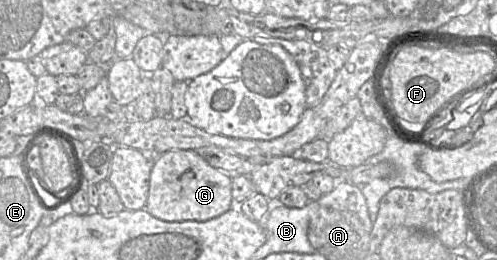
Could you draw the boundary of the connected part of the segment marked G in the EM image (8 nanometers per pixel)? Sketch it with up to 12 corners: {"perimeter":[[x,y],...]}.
{"perimeter":[[194,150],[153,160],[145,209],[207,221],[234,206],[232,178]]}

